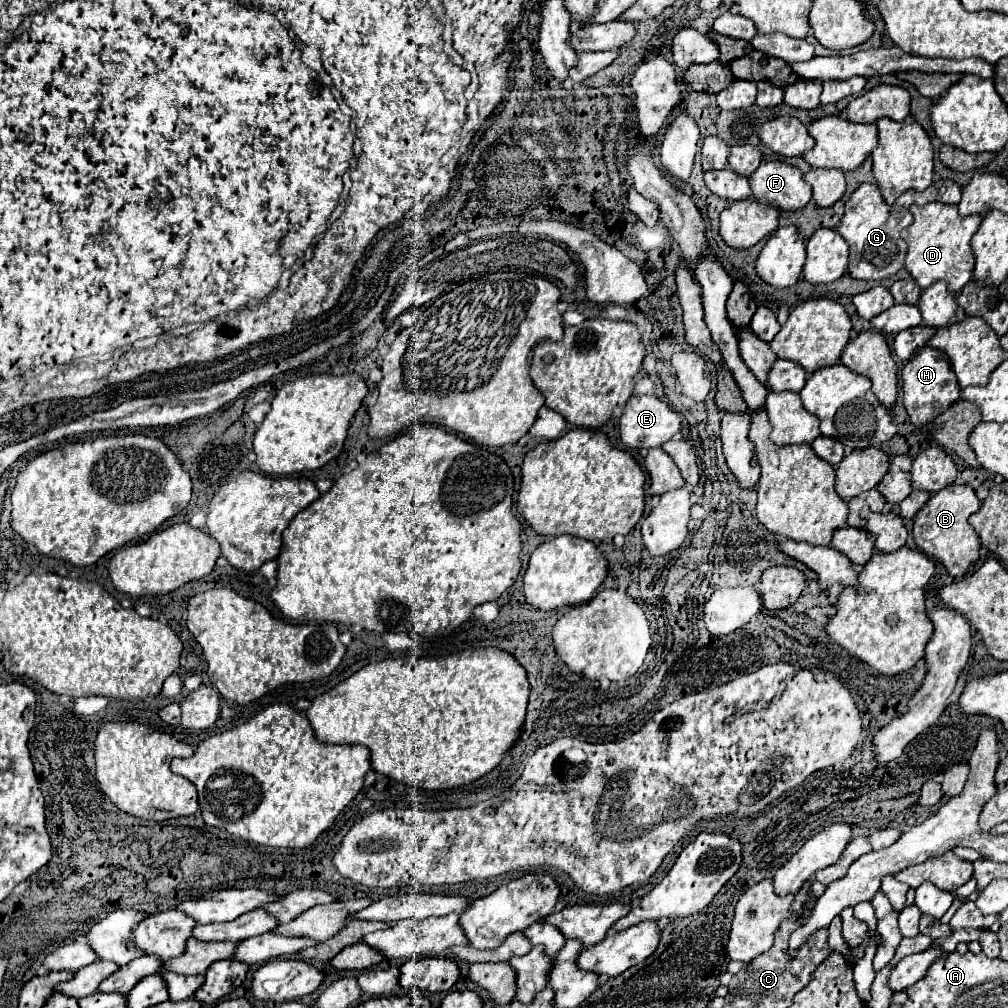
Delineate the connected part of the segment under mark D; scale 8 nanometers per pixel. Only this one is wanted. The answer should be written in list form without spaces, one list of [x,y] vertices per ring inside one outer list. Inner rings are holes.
[[[929,203],[925,207],[913,205],[909,211],[913,215],[913,223],[901,233],[909,247],[905,257],[905,269],[911,273],[921,289],[927,289],[935,281],[947,281],[949,291],[957,293],[973,277],[975,257],[969,241],[981,225],[981,215],[961,217],[955,205],[941,203]]]

